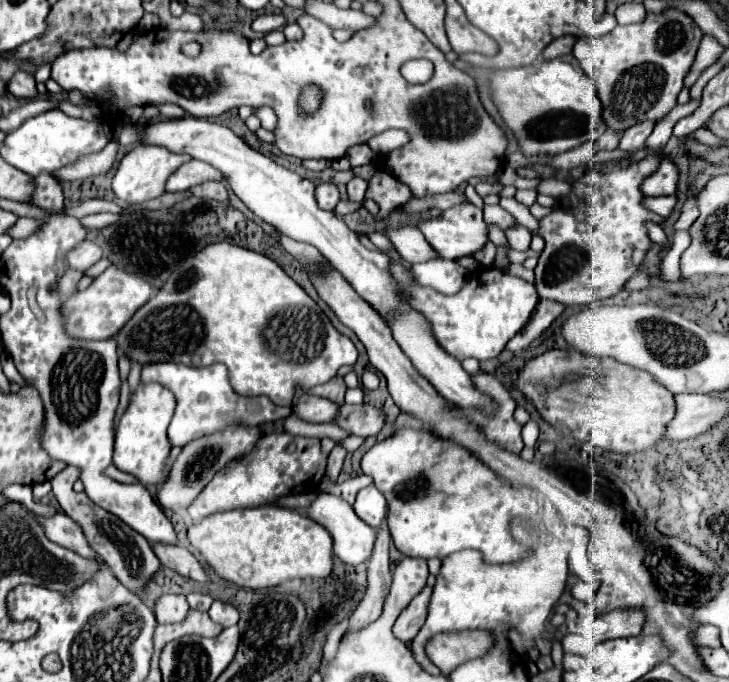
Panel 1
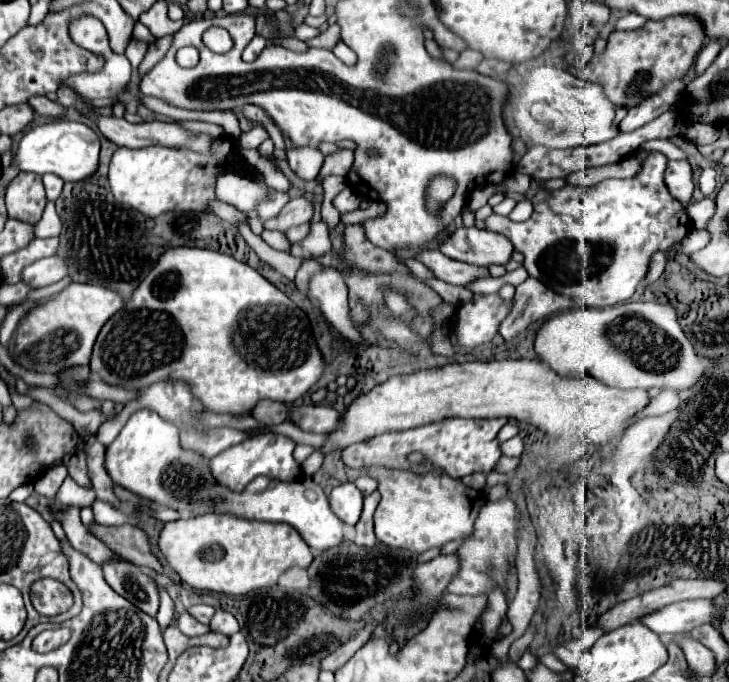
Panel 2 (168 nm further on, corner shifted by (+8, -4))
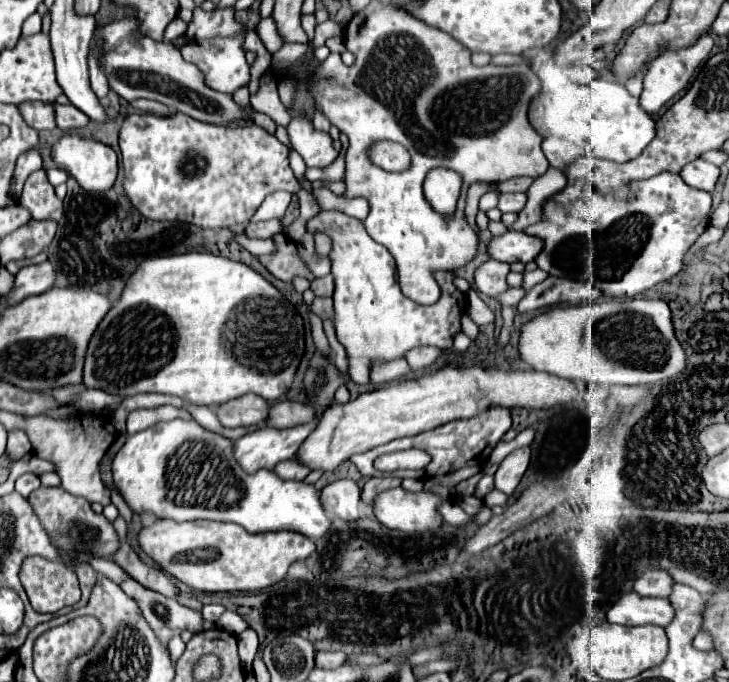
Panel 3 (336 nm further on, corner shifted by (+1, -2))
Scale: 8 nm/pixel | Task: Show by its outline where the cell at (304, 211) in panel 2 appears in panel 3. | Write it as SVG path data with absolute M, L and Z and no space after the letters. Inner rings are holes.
M273 218L273 220L265 220L265 222L249 222L245 228L245 234L251 238L271 238L279 232L283 232L281 218Z

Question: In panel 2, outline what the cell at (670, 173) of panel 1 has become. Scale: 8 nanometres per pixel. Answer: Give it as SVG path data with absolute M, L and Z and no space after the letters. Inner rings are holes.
M686 160L668 162L664 178L666 178L668 190L672 192L672 196L676 196L676 200L690 202L696 186L694 186L694 180L692 180L692 166Z

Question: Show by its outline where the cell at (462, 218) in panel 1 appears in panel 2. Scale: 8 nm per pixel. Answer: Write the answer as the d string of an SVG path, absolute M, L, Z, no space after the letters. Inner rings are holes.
M462 226L440 246L440 252L460 262L490 266L508 264L514 246L506 236L500 236L498 232Z

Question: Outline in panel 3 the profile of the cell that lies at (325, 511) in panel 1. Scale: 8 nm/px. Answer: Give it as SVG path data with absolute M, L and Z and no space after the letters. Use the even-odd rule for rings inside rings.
M169 420L159 422L147 430L141 430L133 436L127 436L127 442L117 452L113 460L113 480L123 494L123 500L135 512L153 512L157 518L171 518L177 522L185 520L219 520L219 522L235 522L245 526L251 532L269 532L269 530L293 530L311 540L321 538L329 528L331 520L327 518L319 490L315 484L297 482L297 480L281 480L275 472L259 470L257 474L243 474L239 464L231 452L231 440L205 430L195 420ZM201 440L201 450L185 450L185 456L177 456L177 450L187 444L193 448Z

